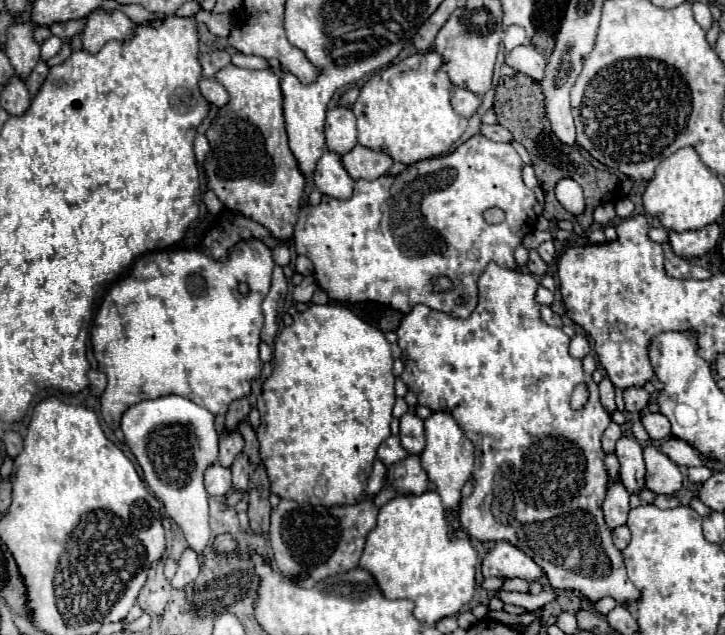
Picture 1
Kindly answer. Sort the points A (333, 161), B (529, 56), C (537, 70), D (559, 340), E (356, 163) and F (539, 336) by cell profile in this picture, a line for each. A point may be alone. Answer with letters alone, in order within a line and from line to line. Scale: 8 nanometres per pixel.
A
B C
D F
E

